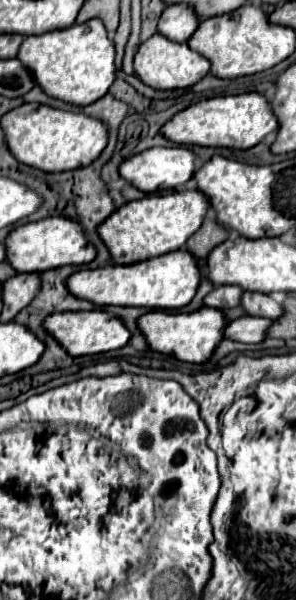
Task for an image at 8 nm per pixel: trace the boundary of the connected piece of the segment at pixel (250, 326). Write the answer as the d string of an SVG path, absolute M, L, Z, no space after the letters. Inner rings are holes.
M241 316L237 320L227 322L223 330L223 338L231 338L235 342L247 342L257 344L265 338L267 326L271 326L271 320L267 318L255 318L255 316Z

